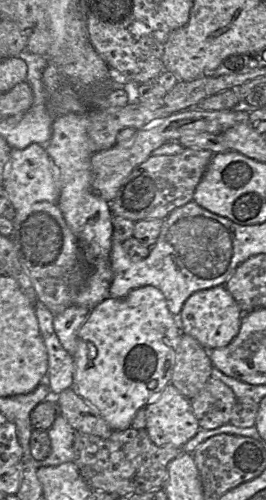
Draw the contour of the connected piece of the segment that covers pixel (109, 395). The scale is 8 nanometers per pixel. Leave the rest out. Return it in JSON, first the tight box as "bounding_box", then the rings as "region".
{"bounding_box":[74,286,182,431],"region":[[[154,286],[131,290],[121,297],[107,297],[93,307],[78,331],[74,353],[75,392],[96,408],[113,431],[131,427],[139,409],[146,407],[171,383],[176,349],[182,335],[179,318],[168,309],[163,293]]]}

